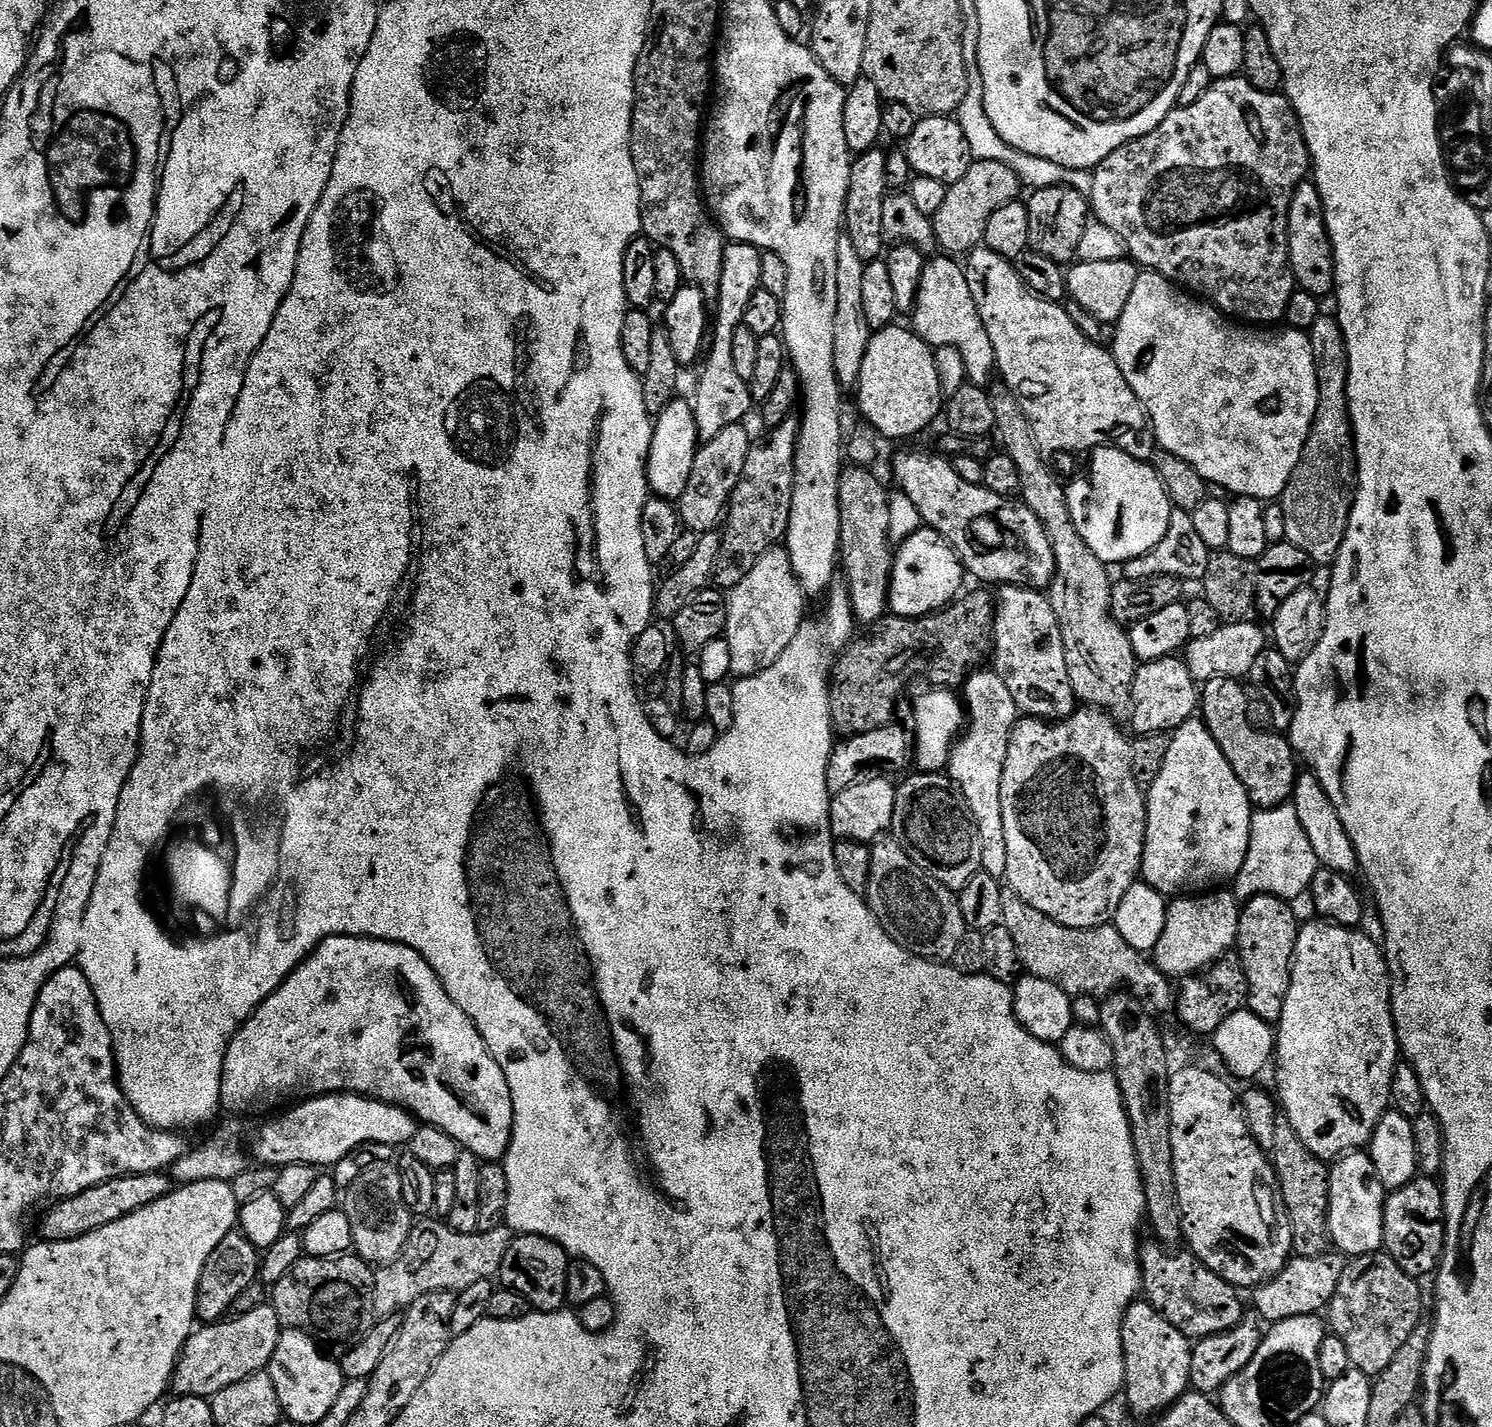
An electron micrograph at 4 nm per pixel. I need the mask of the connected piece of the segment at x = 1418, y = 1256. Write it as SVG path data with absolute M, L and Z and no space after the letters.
M1417 1178L1406 1186L1389 1191L1384 1202L1384 1246L1383 1251L1402 1266L1407 1276L1431 1277L1444 1257L1444 1189L1435 1179Z

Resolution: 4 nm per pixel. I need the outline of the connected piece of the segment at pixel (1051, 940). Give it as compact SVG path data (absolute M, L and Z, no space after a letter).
M1005 890L1000 924L1010 930L1010 938L1014 938L1014 946L1018 946L1021 969L1029 976L1052 982L1071 998L1103 998L1125 988L1149 1005L1164 1008L1173 1003L1174 988L1168 985L1171 984L1169 977L1159 972L1145 953L1126 946L1122 934L1118 934L1111 923L1096 928L1067 928L1022 902L1016 892Z

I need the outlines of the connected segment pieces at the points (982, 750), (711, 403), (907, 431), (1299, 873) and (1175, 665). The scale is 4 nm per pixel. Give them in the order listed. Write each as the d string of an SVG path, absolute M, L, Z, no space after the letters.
M977 670L962 685L962 704L966 709L966 727L953 743L946 775L968 806L968 814L980 842L980 866L997 878L1006 877L1006 830L1002 830L1002 770L1012 727L1018 719L1010 690L995 671Z
M728 242L724 246L720 289L714 301L715 307L720 307L716 312L716 328L714 324L706 355L699 365L701 368L700 377L696 380L696 397L691 397L690 400L696 423L696 435L701 441L718 438L718 434L722 434L726 426L747 421L748 411L751 408L753 411L754 408L749 381L738 378L734 370L734 330L741 327L746 305L761 287L761 253L761 249L754 247L753 244Z
M907 327L881 328L868 341L854 395L873 432L888 440L904 440L931 426L942 412L942 393L932 357L933 349Z
M1293 804L1261 808L1252 813L1250 846L1246 850L1246 862L1235 878L1234 892L1244 902L1254 896L1276 896L1296 902L1303 892L1305 895L1311 889L1314 874L1321 867L1314 846L1310 846L1310 838L1306 838L1306 830L1302 830L1302 822L1298 822L1298 810Z
M1178 658L1150 660L1136 669L1132 683L1130 725L1136 736L1168 734L1180 728L1198 712L1198 684L1193 680L1187 663Z

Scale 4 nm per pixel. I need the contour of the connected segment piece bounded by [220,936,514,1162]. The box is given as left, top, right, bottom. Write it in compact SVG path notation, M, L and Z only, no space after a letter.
M328 936L309 956L300 961L298 967L282 982L282 986L274 990L274 994L270 994L266 1002L258 1005L251 1018L232 1035L222 1066L220 1106L225 1113L260 1112L263 1108L283 1109L297 1099L295 1096L299 1092L304 1098L355 1094L383 1100L385 1104L395 1104L397 1108L411 1112L421 1125L450 1134L450 1138L460 1143L463 1151L472 1152L482 1162L503 1161L512 1141L514 1104L510 1098L510 1086L506 1086L506 1074L502 1074L502 1066L494 1062L490 1050L482 1042L482 1034L478 1034L474 1022L462 1010L462 1006L458 1006L458 1002L454 1002L450 994L446 994L438 974L434 974L426 958L404 944L395 944L389 940L369 940L367 936Z

